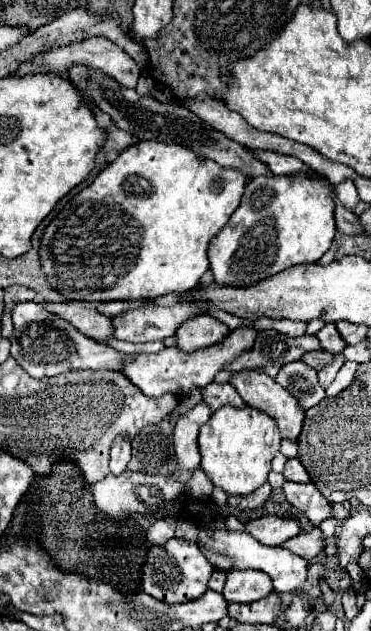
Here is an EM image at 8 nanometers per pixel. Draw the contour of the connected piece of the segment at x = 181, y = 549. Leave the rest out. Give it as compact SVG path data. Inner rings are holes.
M173 537L165 541L163 545L155 545L149 549L147 561L143 565L141 589L149 593L151 597L165 601L169 605L185 603L185 601L201 597L207 591L207 581L211 573L213 573L213 565L203 557L197 543Z

